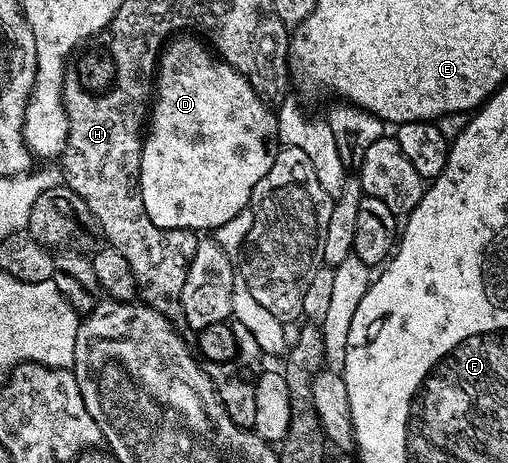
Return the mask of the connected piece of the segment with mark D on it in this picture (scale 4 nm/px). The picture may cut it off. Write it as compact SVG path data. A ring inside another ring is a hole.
M189 34L170 39L159 56L155 99L141 146L141 197L143 210L147 210L147 218L151 218L155 226L171 230L186 228L205 234L208 228L215 230L250 207L253 187L267 174L269 166L253 161L253 87L243 74L210 51L200 39L192 38L197 39Z

